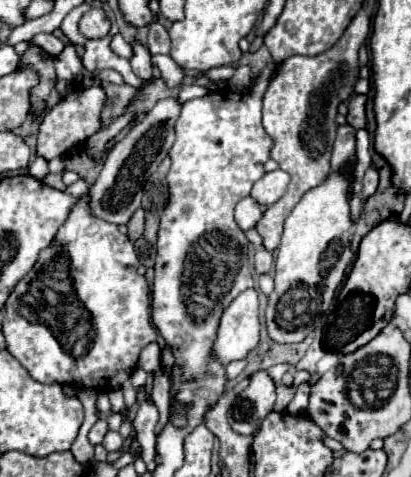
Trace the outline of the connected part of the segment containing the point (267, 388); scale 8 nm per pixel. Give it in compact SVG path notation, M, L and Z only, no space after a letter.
M265 372L251 374L251 384L229 408L229 426L237 434L253 434L275 404L275 384Z

